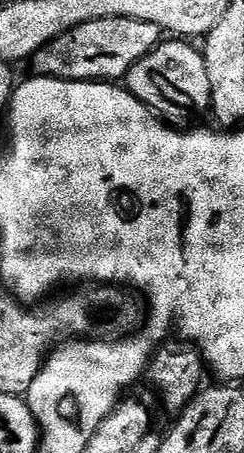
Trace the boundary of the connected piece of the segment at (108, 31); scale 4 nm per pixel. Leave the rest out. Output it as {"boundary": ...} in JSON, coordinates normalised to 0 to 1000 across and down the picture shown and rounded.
{"boundary":[[[533,38],[352,46],[156,108],[123,132],[127,163],[205,174],[299,174],[340,183],[492,179],[553,139],[582,135],[582,126],[598,126],[598,117],[627,113],[660,91],[656,60],[615,46],[549,46]]]}

